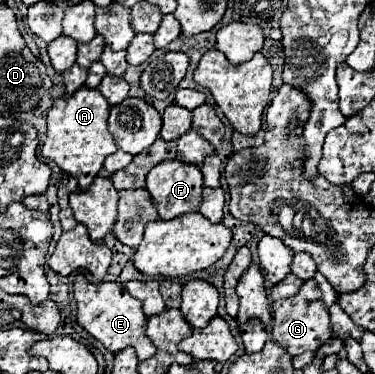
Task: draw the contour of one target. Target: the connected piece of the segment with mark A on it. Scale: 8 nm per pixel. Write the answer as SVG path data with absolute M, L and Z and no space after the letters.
M81 87L79 91L75 91L75 95L55 99L47 113L47 137L41 147L41 155L57 163L61 171L77 177L81 191L89 189L95 175L101 171L105 157L117 151L115 139L111 139L111 133L107 129L109 109L111 105L107 103L107 99L103 99L101 91Z

